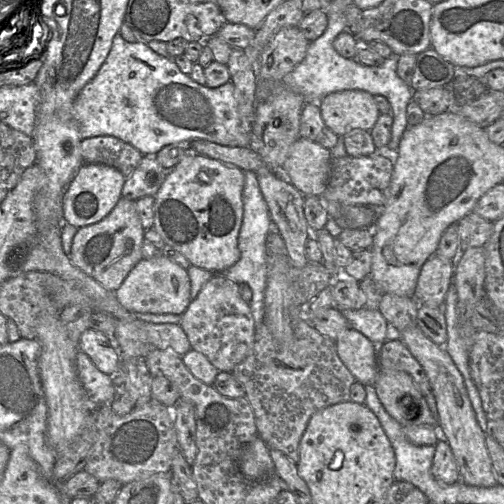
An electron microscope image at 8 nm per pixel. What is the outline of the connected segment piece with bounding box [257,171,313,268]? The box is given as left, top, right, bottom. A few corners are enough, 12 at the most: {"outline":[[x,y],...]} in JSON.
{"outline":[[274,171],[258,172],[273,226],[296,268],[313,235],[305,196]]}

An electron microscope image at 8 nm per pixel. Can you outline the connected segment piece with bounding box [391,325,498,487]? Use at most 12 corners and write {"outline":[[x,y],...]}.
{"outline":[[417,325],[393,333],[428,377],[459,481],[498,484],[464,378]]}

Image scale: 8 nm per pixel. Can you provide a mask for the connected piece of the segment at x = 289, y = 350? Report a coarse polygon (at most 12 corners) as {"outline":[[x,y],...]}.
{"outline":[[305,318],[278,347],[265,322],[231,372],[269,449],[299,461],[311,416],[355,377]]}

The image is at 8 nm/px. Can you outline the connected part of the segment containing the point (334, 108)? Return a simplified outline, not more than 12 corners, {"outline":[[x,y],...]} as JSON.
{"outline":[[362,90],[333,92],[318,103],[339,137],[371,131],[381,114]]}

